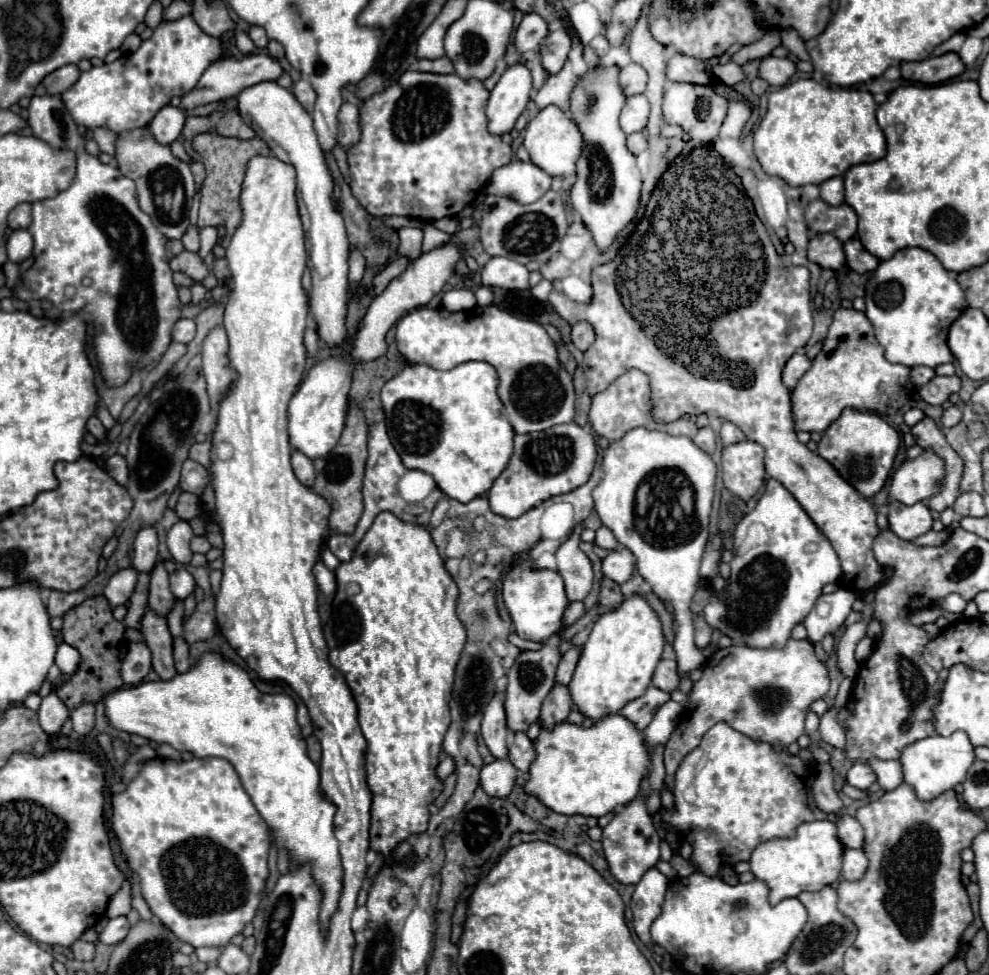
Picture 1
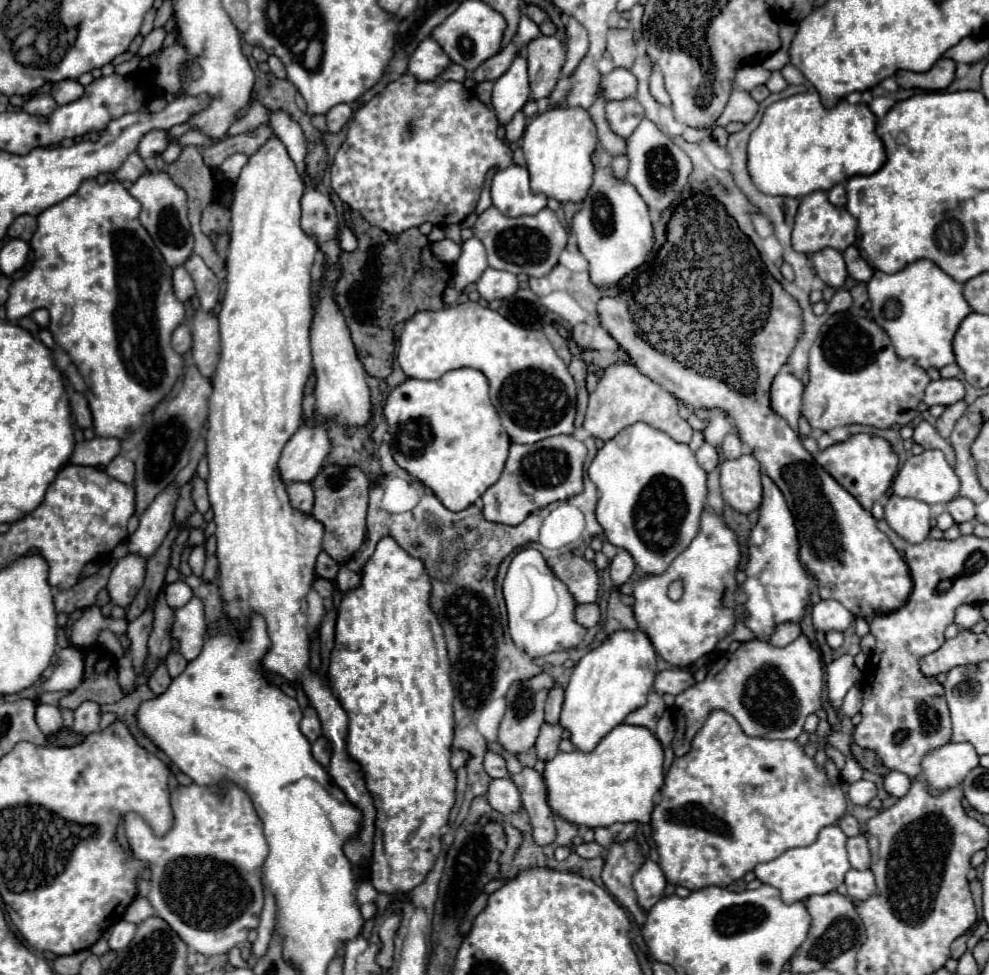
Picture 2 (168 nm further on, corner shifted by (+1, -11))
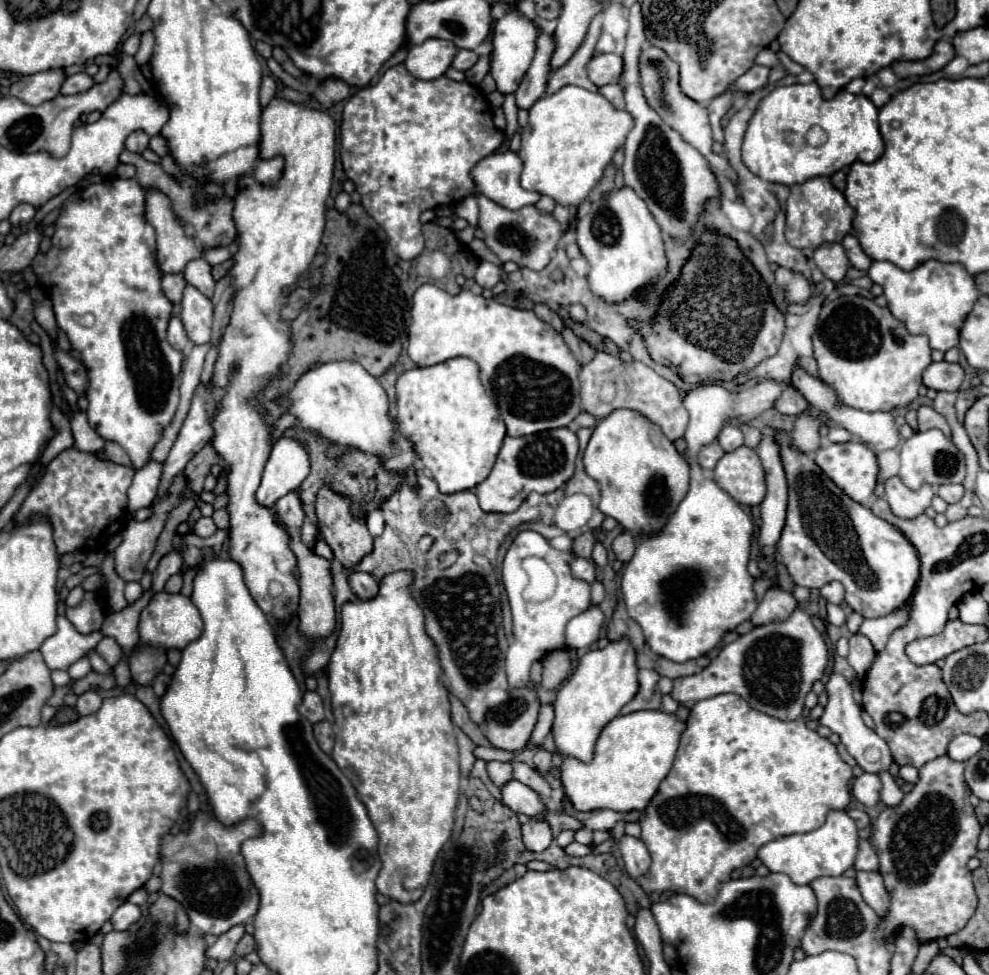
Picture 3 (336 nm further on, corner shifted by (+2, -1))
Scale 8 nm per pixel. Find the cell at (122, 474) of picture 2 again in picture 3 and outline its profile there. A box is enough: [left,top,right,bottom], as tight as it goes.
[104,442,132,466]

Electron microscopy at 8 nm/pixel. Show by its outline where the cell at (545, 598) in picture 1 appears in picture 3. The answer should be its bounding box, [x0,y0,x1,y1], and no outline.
[502,530,590,688]

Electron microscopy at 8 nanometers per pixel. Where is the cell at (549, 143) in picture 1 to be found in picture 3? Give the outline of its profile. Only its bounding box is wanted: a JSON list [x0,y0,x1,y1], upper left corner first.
[518,86,632,206]

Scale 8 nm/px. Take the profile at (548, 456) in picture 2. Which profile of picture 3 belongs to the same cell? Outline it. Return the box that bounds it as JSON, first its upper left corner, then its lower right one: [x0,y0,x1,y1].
[474,428,578,512]

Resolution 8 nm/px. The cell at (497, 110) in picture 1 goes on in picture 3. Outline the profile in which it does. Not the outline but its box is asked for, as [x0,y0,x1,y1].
[492,8,536,94]

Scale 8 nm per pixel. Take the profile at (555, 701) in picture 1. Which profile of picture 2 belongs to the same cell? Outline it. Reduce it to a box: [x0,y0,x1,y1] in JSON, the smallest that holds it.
[535,724,563,762]

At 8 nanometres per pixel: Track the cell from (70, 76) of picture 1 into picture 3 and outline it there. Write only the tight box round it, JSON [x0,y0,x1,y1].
[60,72,94,94]

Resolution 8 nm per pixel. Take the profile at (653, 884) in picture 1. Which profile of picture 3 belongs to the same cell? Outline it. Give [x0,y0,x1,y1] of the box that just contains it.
[618,836,652,880]

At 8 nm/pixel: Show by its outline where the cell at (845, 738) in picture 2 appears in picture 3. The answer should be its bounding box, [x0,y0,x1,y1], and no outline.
[818,672,892,774]

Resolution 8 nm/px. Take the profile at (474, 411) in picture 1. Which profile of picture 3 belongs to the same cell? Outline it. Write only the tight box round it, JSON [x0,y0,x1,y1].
[396,356,506,494]

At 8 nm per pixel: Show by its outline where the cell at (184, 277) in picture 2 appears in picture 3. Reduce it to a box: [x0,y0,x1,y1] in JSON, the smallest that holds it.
[162,274,186,304]

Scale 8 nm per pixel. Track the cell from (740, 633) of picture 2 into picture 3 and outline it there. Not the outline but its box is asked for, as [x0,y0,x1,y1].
[750,586,798,626]

